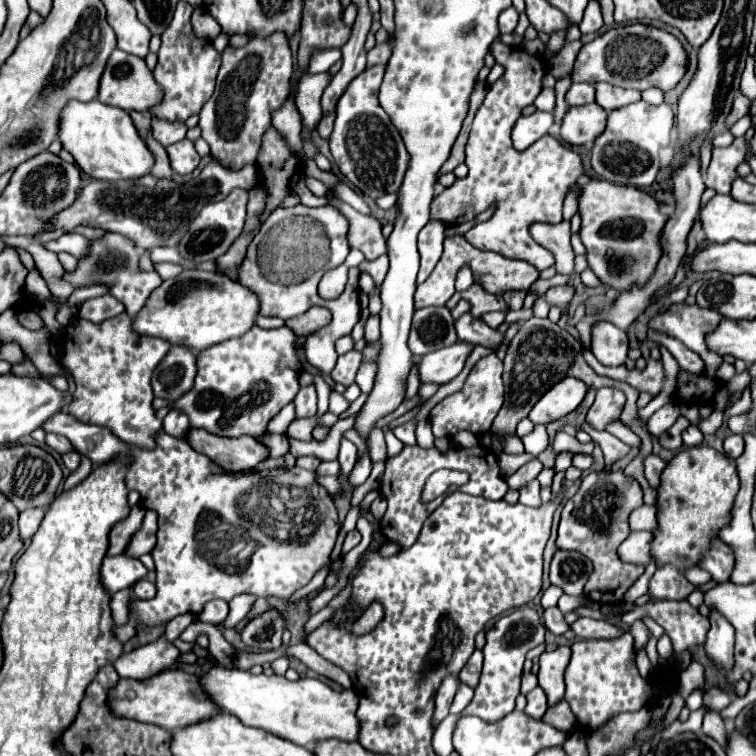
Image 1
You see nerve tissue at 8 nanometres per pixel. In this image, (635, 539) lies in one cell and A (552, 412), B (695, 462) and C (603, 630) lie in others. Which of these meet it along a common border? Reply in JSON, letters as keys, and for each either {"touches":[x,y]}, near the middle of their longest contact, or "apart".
{"A":"apart","B":{"touches":[649,544]},"C":"apart"}

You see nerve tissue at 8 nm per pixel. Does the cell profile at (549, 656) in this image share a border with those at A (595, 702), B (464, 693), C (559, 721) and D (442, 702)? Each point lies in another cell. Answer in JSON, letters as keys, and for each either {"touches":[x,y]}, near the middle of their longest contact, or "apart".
{"A":{"touches":[564,672]},"B":"apart","C":{"touches":[556,704]},"D":"apart"}

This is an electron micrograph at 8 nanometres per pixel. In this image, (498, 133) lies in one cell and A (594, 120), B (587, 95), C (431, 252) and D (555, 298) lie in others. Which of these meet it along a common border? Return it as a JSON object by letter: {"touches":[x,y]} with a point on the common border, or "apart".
{"A":{"touches":[563,141]},"B":"apart","C":{"touches":[441,221]},"D":"apart"}

